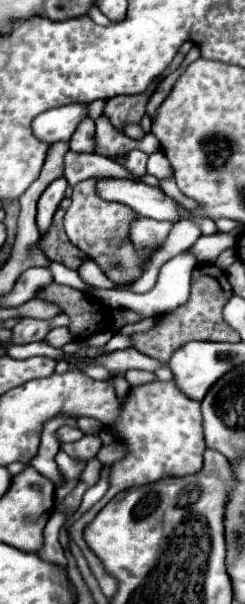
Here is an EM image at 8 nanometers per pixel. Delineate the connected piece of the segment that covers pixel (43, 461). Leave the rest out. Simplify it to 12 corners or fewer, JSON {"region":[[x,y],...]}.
{"region":[[53,417],[43,425],[41,447],[31,465],[63,485],[63,475],[55,463],[59,443],[55,431],[63,425],[77,427],[79,417]]}

